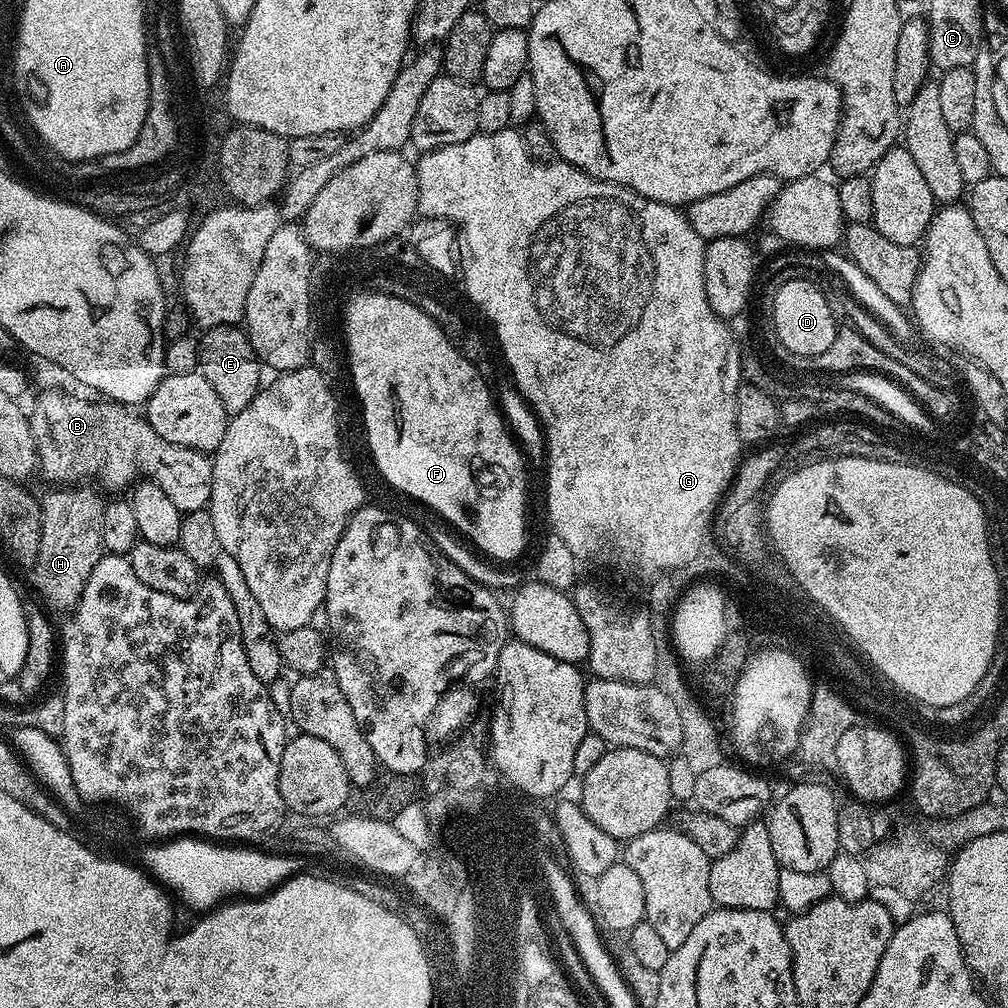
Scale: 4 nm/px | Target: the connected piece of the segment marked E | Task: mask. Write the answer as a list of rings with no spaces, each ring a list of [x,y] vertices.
[[[235,324],[209,328],[199,337],[200,341],[200,362],[198,370],[210,382],[214,394],[218,394],[218,402],[222,402],[222,410],[228,412],[229,417],[234,417],[262,391],[260,384],[260,372],[262,365],[256,351],[252,349],[252,343],[247,331]]]

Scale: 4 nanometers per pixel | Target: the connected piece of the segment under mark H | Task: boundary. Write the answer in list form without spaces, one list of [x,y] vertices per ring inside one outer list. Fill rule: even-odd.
[[[60,486],[52,490],[56,492],[48,492],[45,496],[39,497],[40,513],[42,514],[42,546],[38,546],[38,558],[34,565],[37,588],[35,591],[43,597],[46,604],[46,599],[48,599],[47,607],[49,609],[71,610],[75,608],[94,566],[98,566],[101,556],[105,555],[102,542],[102,518],[106,500],[105,497],[99,496],[101,493],[95,487],[93,488],[92,486]]]

